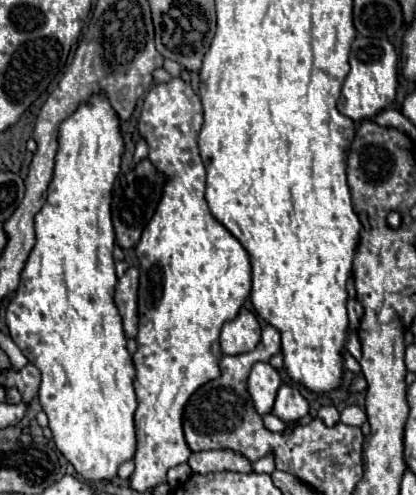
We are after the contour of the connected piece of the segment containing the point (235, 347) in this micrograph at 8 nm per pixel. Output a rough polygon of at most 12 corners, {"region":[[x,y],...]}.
{"region":[[241,309],[221,329],[223,355],[253,351],[261,339],[257,317]]}

